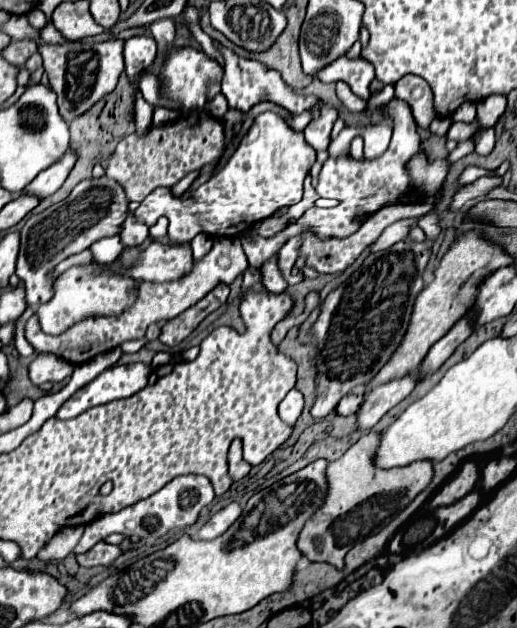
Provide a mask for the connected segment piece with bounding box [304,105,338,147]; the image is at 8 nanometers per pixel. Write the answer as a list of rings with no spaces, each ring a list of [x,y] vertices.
[[[324,105],[320,119],[306,127],[306,131],[304,131],[306,139],[314,141],[314,147],[328,147],[328,143],[330,143],[330,129],[332,129],[336,119],[338,119],[338,111],[334,107],[330,107],[330,105]]]

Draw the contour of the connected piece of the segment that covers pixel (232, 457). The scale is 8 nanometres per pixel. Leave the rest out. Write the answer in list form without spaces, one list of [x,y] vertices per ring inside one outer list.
[[[234,439],[228,451],[228,473],[234,481],[248,475],[248,463],[242,461],[242,439]]]

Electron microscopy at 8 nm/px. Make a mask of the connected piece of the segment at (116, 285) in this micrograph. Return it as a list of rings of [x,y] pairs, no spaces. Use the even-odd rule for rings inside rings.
[[[140,245],[124,247],[124,251],[120,253],[120,257],[114,263],[102,265],[102,263],[92,261],[88,265],[70,267],[68,271],[64,271],[54,281],[52,299],[42,303],[36,309],[36,317],[40,321],[42,331],[50,333],[50,335],[58,335],[58,333],[66,331],[68,327],[76,325],[78,321],[84,321],[90,317],[114,317],[114,315],[124,313],[128,307],[132,307],[138,297],[138,287],[142,281],[130,277],[128,271],[140,261],[142,251],[144,251],[144,247],[140,247]],[[116,265],[120,265],[122,269],[114,269]]]

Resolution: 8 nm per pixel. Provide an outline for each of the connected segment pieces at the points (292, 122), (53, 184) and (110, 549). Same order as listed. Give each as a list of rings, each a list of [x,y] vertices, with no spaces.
[[[304,111],[302,115],[294,115],[294,117],[286,117],[286,123],[292,127],[292,129],[296,129],[296,131],[300,131],[300,129],[304,129],[308,123],[310,123],[310,115]]]
[[[68,151],[66,157],[62,157],[62,161],[54,163],[50,169],[44,169],[30,185],[26,185],[26,191],[22,191],[22,193],[34,195],[38,199],[50,197],[52,193],[56,193],[62,187],[62,183],[66,181],[70,169],[74,167],[74,161],[76,161],[74,153]]]
[[[100,541],[100,543],[96,543],[90,551],[76,555],[76,559],[78,559],[78,563],[80,563],[82,567],[110,565],[120,553],[123,553],[123,551],[120,551],[118,545],[110,545],[110,543],[106,543],[106,541]]]

